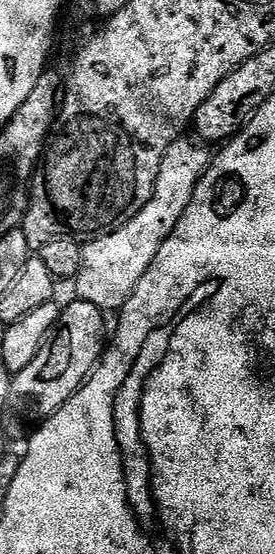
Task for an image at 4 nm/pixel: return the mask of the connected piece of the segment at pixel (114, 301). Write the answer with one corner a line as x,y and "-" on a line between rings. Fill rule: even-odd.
186,136
177,138
172,148
164,152
152,200
148,200
148,204
144,204
144,208
140,208
140,212
116,232
87,241
83,245
84,264
80,264
76,279
77,297
81,301
96,304
96,308
104,312
121,311
132,296
136,284
140,284
144,272
148,272
148,268
156,260
156,252
160,252
164,240
168,240
176,224
180,224
180,216
184,216
196,192
196,184
200,184
212,161
211,151
206,151
209,149
201,141
189,142
188,139

